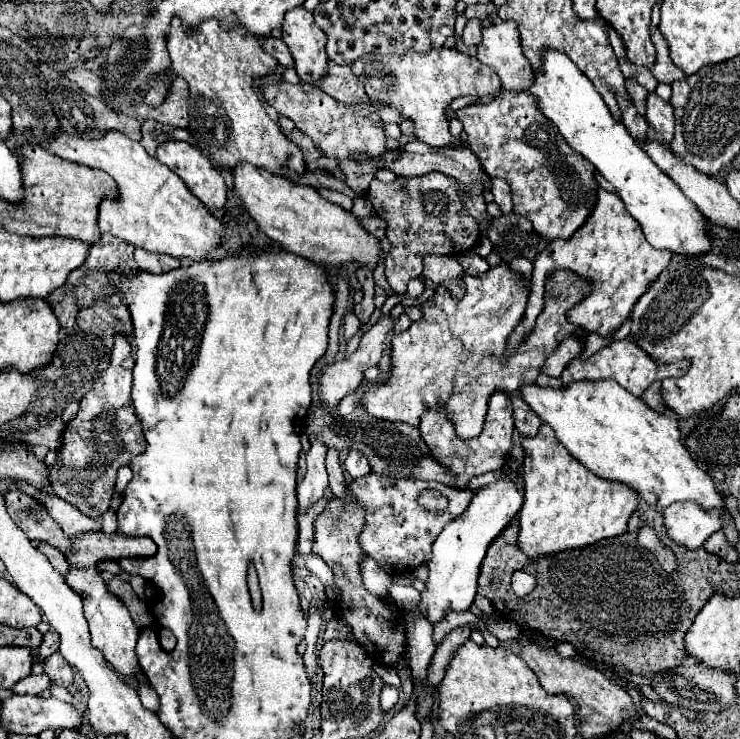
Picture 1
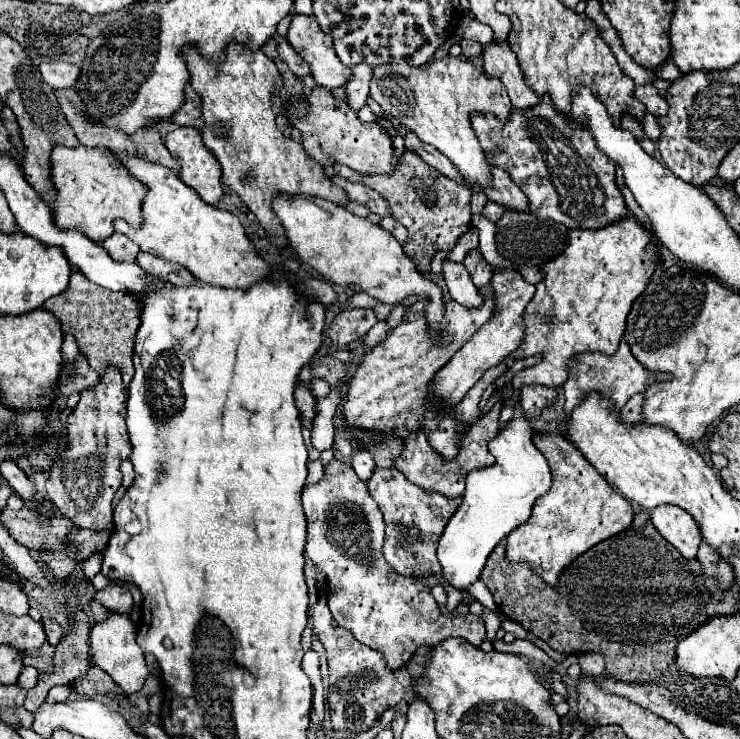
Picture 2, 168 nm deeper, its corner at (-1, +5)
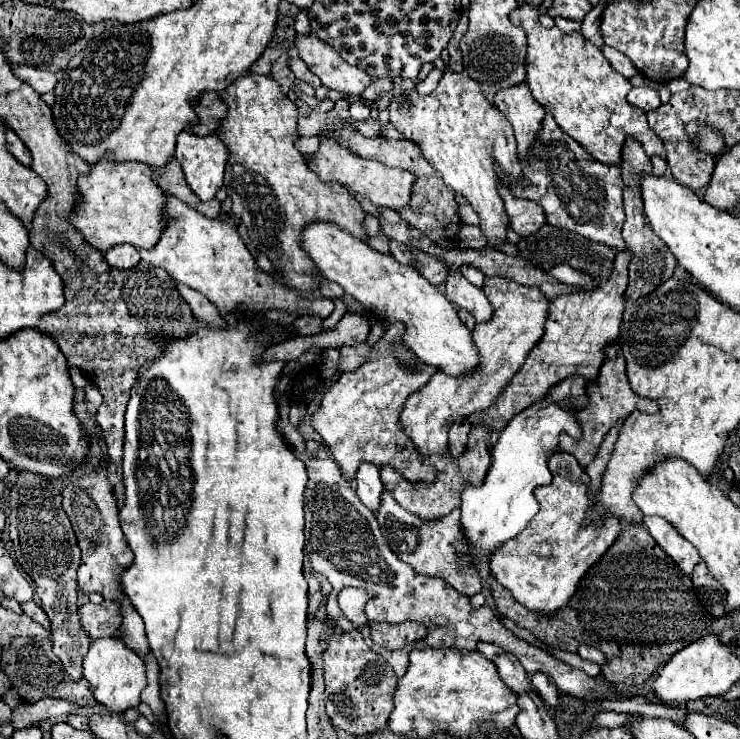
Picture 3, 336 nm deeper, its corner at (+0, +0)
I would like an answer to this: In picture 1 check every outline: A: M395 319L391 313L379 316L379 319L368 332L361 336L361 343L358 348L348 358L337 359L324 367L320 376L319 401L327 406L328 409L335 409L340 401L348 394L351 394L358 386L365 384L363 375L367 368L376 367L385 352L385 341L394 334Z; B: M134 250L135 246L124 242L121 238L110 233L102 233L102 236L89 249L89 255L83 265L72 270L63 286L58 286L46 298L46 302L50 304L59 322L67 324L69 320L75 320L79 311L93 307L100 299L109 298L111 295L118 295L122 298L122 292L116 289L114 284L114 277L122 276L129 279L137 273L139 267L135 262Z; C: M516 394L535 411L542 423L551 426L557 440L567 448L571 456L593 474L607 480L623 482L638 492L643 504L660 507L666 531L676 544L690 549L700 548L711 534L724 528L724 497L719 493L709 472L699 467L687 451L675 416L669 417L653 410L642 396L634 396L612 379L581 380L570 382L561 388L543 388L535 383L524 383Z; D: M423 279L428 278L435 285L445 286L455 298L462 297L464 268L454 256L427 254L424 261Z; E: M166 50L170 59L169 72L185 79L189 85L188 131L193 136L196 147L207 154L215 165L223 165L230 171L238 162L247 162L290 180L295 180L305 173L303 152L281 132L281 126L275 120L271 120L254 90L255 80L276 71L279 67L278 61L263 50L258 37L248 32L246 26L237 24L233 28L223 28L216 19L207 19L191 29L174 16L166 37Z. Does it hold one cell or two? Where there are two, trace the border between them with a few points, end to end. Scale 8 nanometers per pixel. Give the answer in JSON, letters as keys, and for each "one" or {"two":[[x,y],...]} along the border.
{"A":"one","B":"one","C":{"two":[[662,509],[674,501],[694,500],[706,508],[721,508],[724,510]]},"D":"one","E":"one"}

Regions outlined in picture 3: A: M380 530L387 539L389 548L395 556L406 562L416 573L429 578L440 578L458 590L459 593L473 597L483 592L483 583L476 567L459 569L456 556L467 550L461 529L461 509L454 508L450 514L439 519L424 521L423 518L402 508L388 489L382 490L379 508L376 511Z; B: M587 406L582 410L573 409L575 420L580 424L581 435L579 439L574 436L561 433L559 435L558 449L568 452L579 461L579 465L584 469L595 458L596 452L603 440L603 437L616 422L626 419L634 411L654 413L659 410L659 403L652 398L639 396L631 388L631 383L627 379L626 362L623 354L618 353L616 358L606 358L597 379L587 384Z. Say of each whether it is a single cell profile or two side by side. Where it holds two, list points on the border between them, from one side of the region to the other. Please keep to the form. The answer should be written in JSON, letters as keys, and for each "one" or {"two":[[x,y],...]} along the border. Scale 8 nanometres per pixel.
{"A":"one","B":"one"}

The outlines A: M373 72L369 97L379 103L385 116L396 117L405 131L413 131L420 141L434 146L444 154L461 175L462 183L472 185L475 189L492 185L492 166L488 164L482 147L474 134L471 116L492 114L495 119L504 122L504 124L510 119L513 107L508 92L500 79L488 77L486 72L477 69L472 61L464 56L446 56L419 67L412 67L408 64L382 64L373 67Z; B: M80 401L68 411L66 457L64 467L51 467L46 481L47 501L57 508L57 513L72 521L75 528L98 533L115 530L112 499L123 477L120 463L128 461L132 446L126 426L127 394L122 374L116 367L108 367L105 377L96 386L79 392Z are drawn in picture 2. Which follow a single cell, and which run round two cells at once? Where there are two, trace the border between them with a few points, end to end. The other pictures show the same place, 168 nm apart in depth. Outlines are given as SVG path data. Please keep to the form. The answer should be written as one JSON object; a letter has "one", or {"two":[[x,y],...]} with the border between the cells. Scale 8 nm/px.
{"A":"one","B":"one"}

